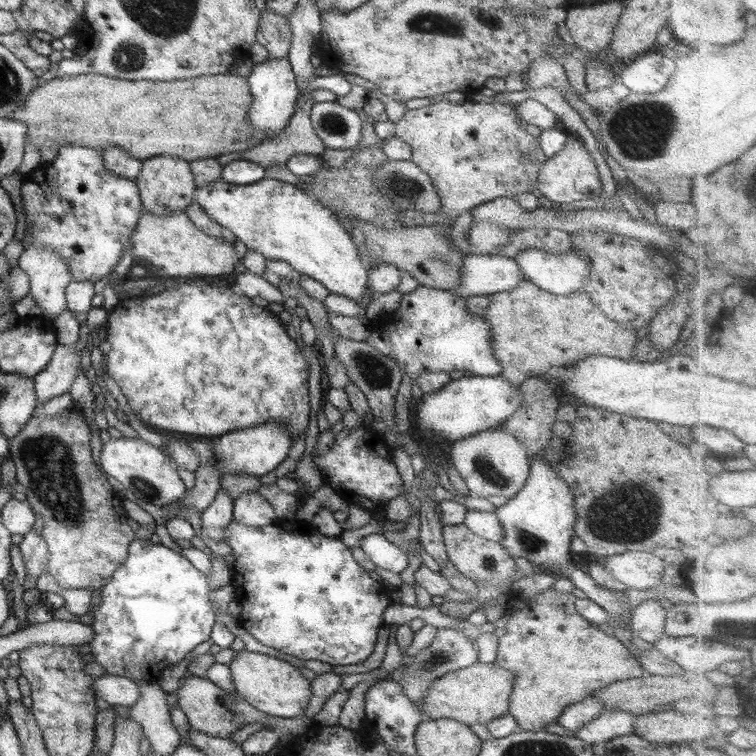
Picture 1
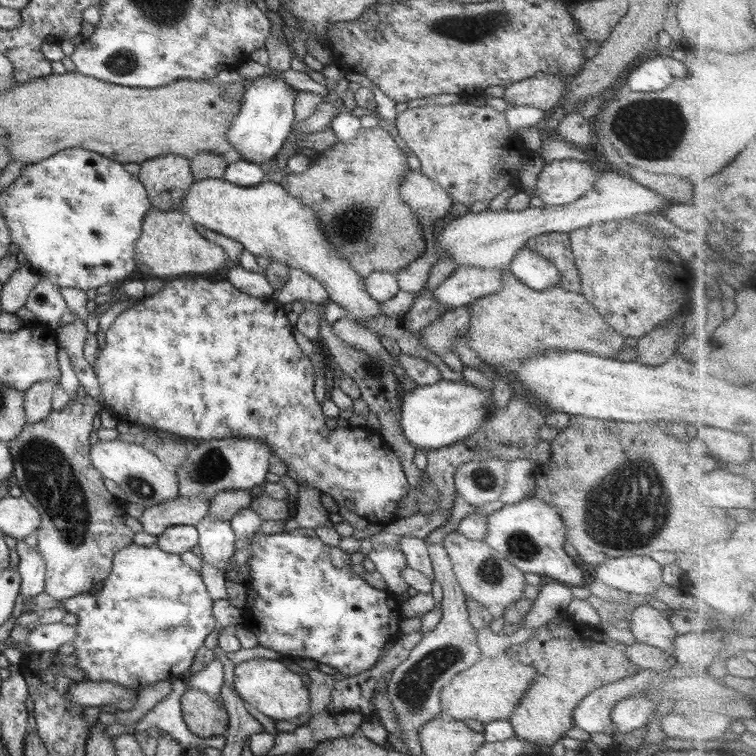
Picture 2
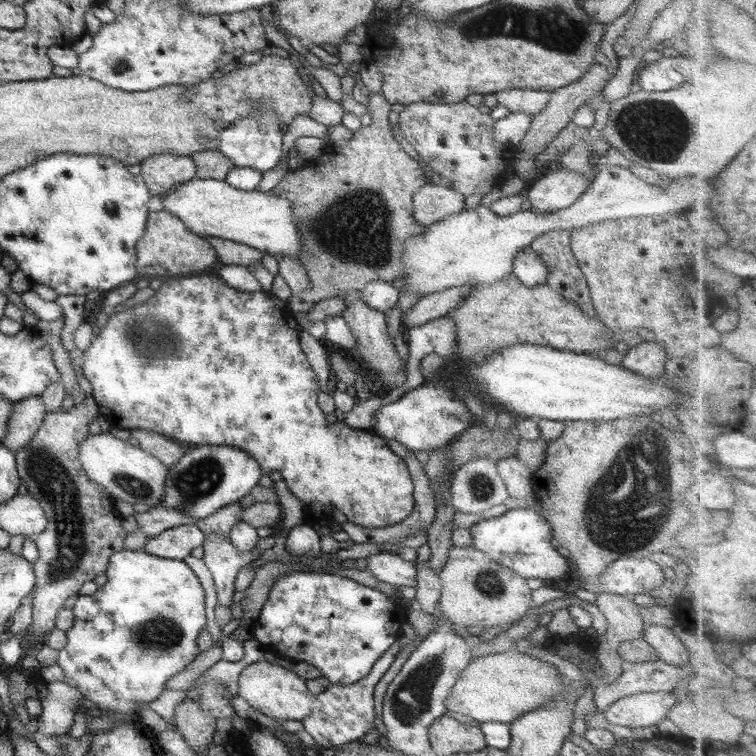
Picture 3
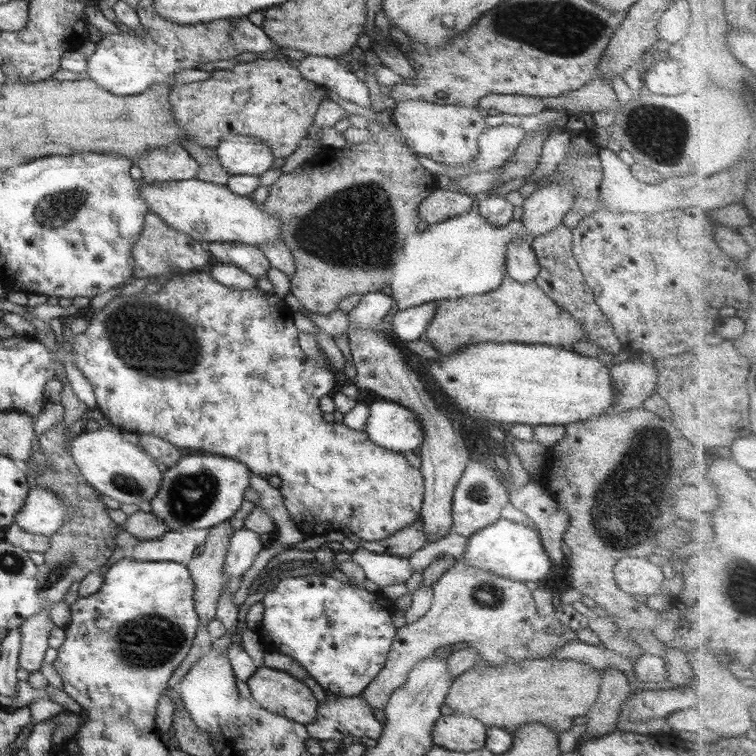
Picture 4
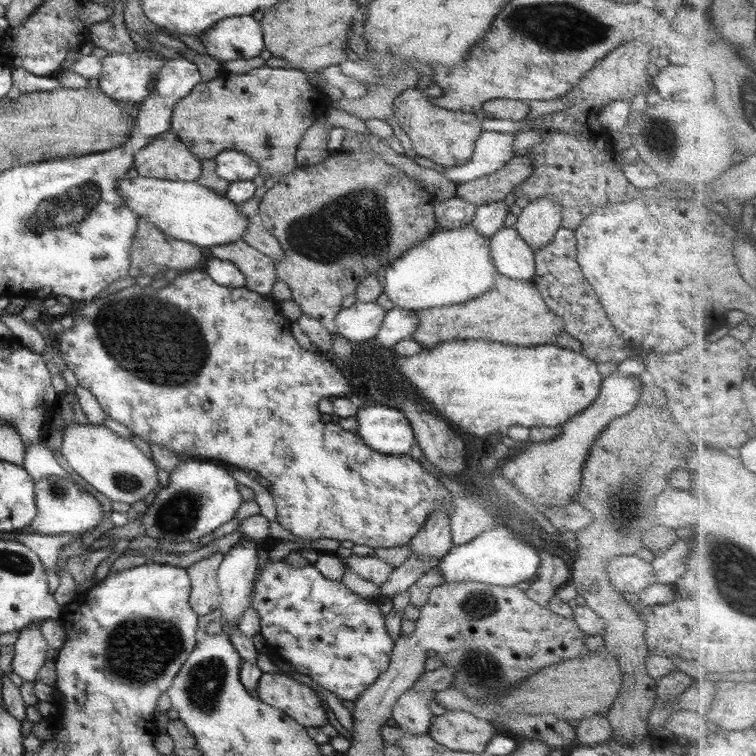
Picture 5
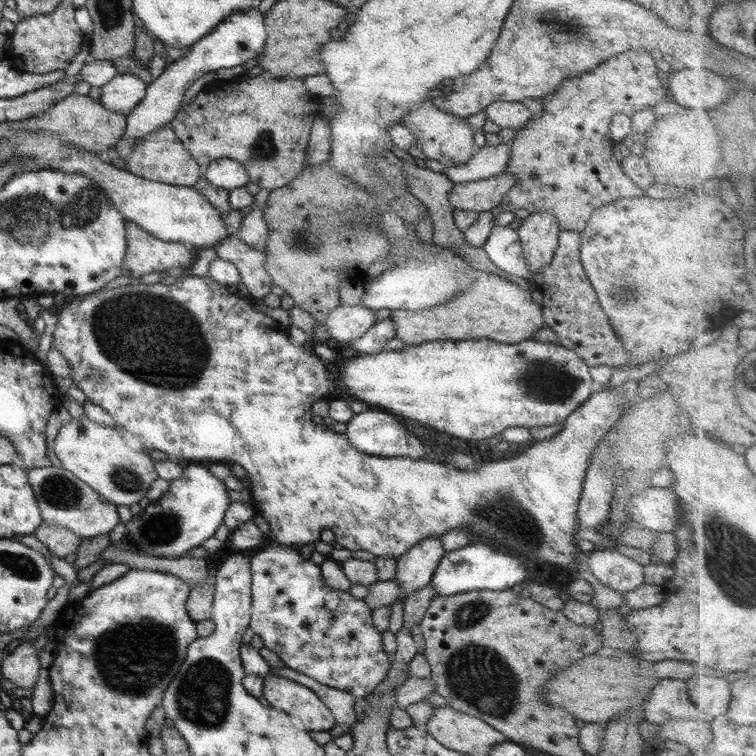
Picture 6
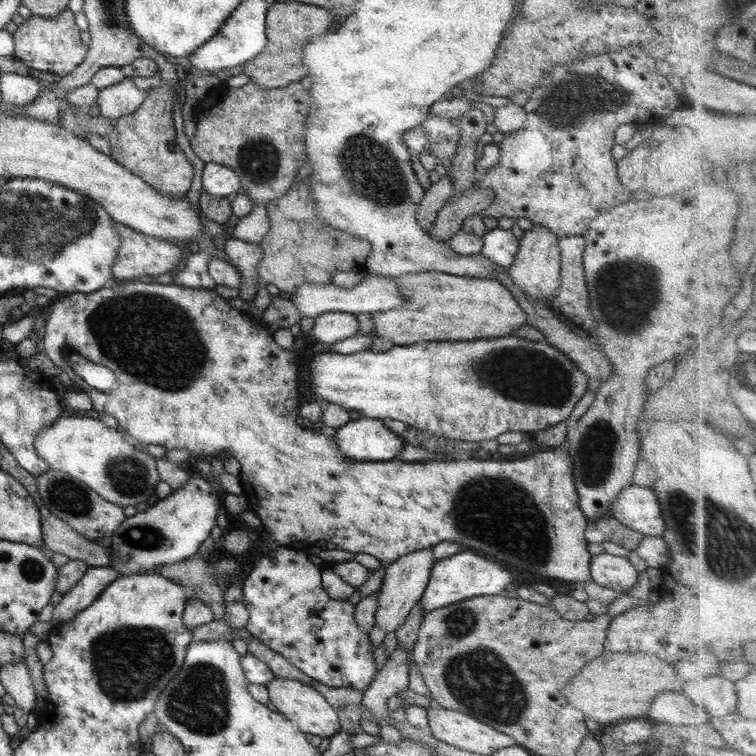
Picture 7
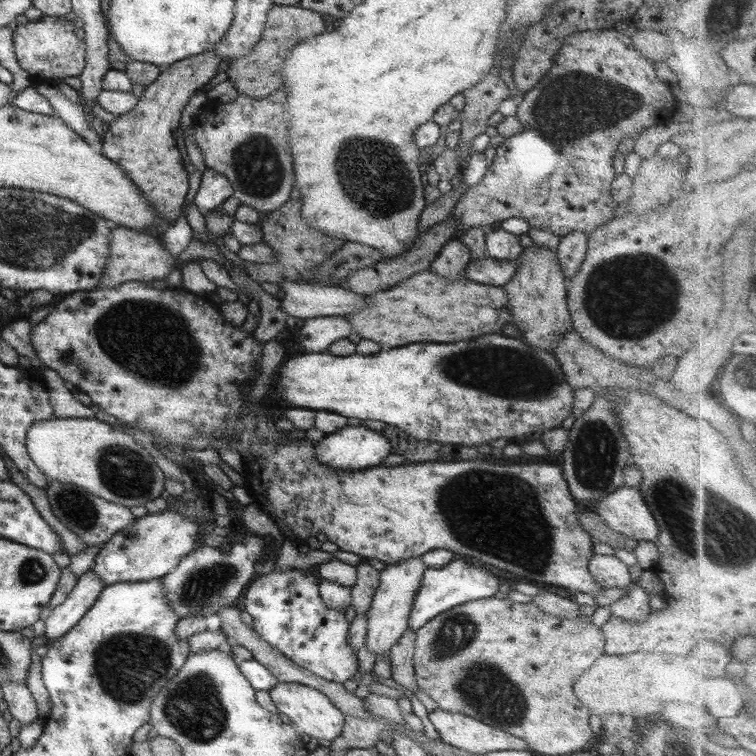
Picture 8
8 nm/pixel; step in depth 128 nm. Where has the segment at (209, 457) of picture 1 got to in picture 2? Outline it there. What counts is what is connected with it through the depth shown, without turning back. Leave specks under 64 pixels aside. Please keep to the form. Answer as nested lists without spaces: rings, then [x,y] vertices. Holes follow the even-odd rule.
[[[177,497],[146,507],[139,520],[143,532],[158,537],[170,526],[197,527],[198,522],[208,515],[210,503],[211,500],[206,498]]]

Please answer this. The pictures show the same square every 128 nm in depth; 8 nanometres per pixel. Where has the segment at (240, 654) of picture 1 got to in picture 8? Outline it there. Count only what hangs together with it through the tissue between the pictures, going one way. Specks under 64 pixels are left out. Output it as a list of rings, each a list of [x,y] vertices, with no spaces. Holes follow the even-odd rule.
[[[279,682],[269,690],[269,693],[276,708],[290,718],[301,735],[312,736],[321,743],[329,743],[342,734],[345,716],[323,692],[300,683]]]

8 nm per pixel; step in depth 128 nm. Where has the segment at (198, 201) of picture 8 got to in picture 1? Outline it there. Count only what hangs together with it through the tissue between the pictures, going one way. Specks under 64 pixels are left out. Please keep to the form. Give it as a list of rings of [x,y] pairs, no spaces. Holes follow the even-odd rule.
[[[287,57],[271,58],[253,67],[247,81],[253,94],[252,105],[248,109],[249,123],[253,129],[263,134],[263,140],[272,138],[288,124],[290,117],[295,113],[296,102],[299,98],[299,90],[291,64]]]

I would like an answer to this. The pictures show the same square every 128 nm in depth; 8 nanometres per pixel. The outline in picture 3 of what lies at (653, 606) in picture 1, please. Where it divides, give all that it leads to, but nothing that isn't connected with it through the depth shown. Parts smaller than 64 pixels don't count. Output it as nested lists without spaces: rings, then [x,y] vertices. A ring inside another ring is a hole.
[[[645,623],[642,640],[652,646],[656,652],[656,658],[668,664],[683,667],[690,662],[691,652],[682,639],[672,632],[671,627]]]

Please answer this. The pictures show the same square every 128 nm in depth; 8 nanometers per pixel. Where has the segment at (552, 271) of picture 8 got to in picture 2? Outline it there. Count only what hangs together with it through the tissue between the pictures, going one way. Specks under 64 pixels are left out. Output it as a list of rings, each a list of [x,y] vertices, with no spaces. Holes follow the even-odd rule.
[[[553,160],[546,163],[538,175],[536,194],[553,207],[572,204],[593,189],[598,177],[591,162]]]

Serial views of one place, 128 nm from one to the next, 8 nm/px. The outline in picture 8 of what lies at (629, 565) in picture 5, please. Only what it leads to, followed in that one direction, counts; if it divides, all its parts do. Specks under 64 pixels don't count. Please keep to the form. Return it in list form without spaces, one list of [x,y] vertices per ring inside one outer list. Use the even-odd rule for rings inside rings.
[[[595,554],[588,563],[589,573],[603,588],[624,588],[634,582],[631,572],[616,555]]]

